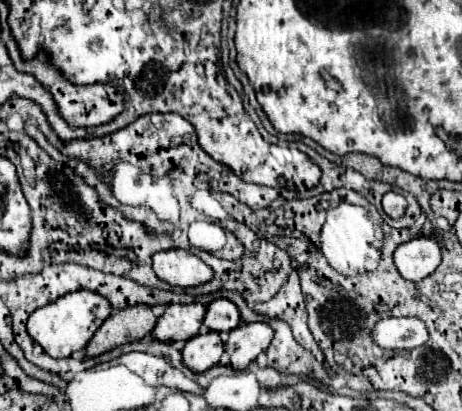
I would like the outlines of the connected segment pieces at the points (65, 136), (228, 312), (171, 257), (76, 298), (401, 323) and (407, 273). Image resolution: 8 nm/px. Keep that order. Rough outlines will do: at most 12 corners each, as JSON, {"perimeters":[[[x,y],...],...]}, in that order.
{"perimeters":[[[46,116],[66,144],[84,138],[84,128],[70,128],[60,116]],[[230,300],[206,306],[204,326],[230,332],[240,326],[238,308]],[[188,250],[154,254],[154,272],[170,286],[212,280],[214,270]],[[88,290],[34,310],[30,338],[52,358],[84,348],[112,314]],[[382,318],[380,348],[412,350],[428,340],[420,318]],[[420,236],[394,250],[402,278],[418,282],[442,260],[440,246]]]}

